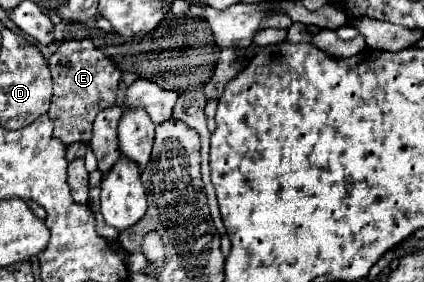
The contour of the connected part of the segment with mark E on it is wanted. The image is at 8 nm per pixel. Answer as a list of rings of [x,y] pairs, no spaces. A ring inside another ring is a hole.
[[[88,38],[62,42],[60,48],[48,58],[48,68],[54,80],[54,94],[48,110],[48,116],[54,122],[54,138],[62,140],[64,144],[88,144],[96,112],[112,106],[116,100],[116,88],[122,76],[120,70]]]

